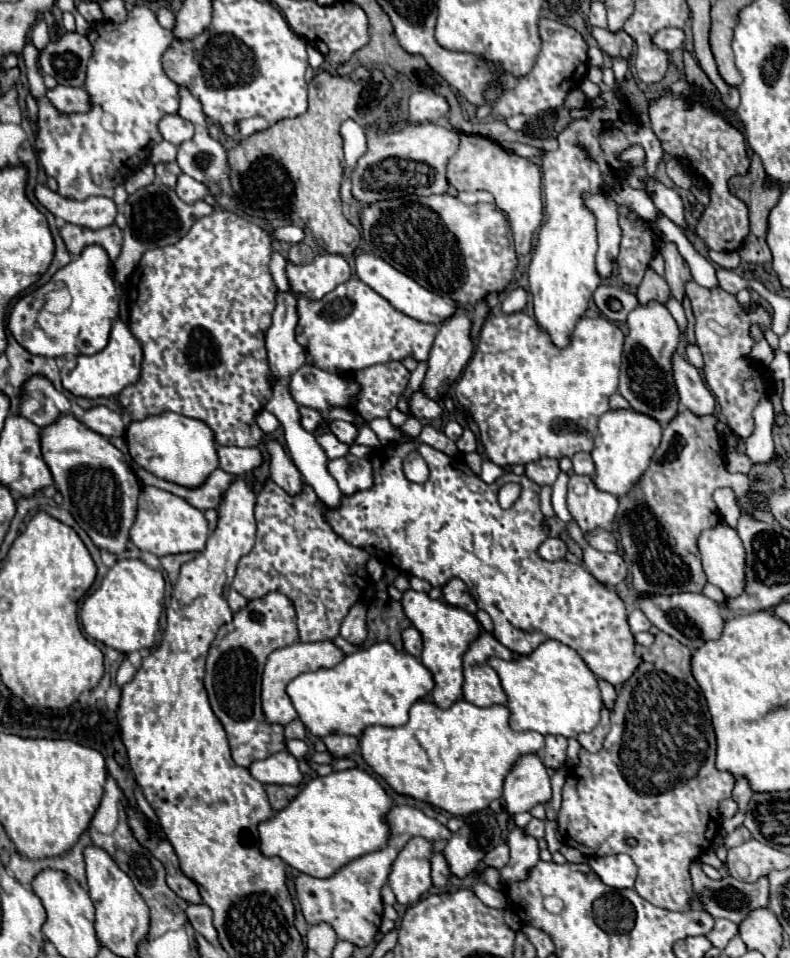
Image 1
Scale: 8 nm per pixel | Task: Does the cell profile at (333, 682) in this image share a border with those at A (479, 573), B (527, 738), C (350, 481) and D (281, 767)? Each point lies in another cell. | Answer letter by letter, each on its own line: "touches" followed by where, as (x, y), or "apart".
A: apart
B: touches (397, 725)
C: apart
D: apart

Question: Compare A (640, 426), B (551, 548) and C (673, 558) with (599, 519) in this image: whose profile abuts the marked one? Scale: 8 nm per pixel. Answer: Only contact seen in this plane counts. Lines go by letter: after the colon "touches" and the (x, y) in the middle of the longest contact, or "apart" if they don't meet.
A: touches (602, 491)
B: apart
C: touches (615, 515)

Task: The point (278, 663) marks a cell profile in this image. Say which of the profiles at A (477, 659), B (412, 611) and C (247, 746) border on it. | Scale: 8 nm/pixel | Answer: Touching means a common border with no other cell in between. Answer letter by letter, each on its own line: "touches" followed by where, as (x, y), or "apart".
A: apart
B: apart
C: touches (261, 683)

